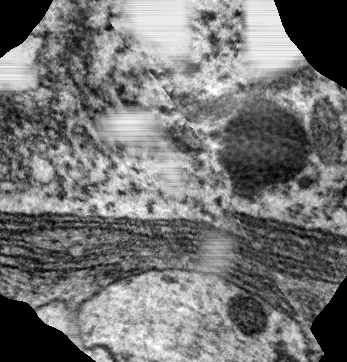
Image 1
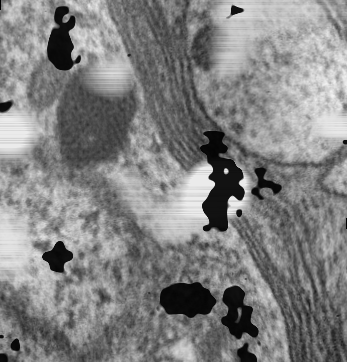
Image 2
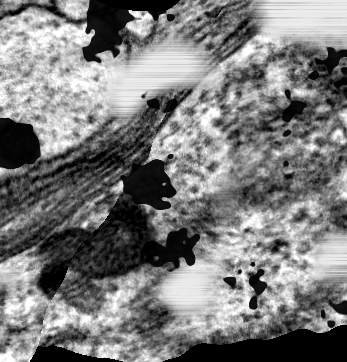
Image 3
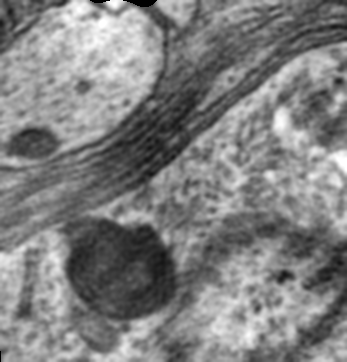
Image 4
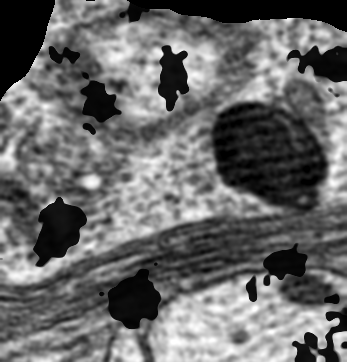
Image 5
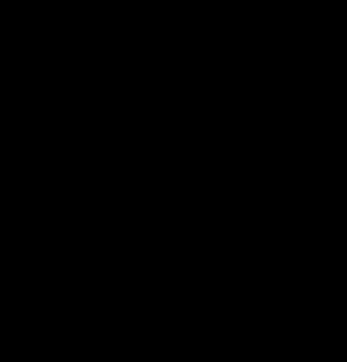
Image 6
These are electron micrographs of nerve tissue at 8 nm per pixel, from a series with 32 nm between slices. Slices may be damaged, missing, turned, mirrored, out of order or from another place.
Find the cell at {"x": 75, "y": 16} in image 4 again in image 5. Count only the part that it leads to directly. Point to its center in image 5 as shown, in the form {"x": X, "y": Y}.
{"x": 252, "y": 347}

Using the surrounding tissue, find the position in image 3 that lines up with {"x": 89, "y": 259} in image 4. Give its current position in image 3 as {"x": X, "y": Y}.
{"x": 58, "y": 269}

